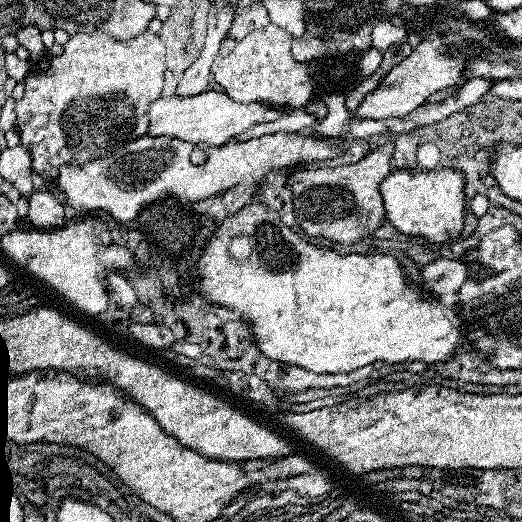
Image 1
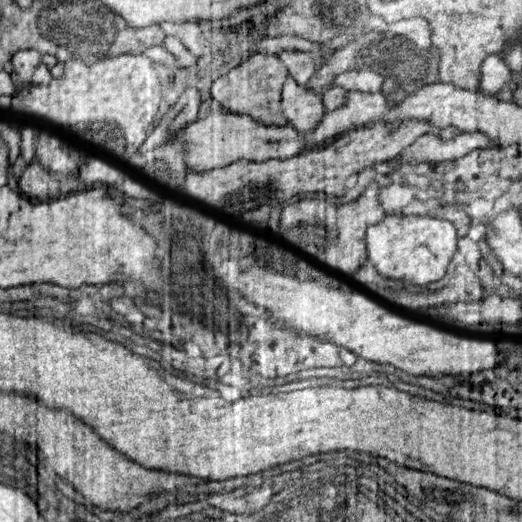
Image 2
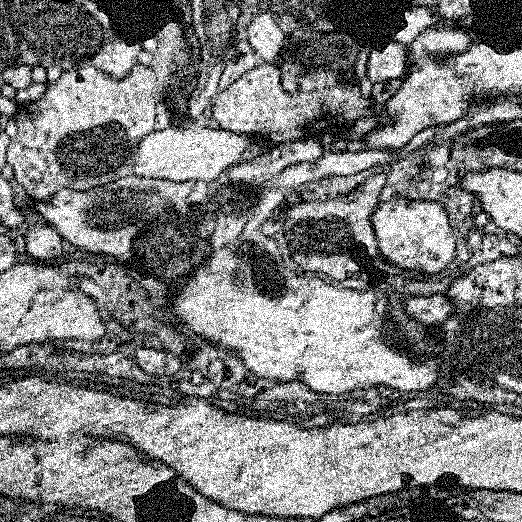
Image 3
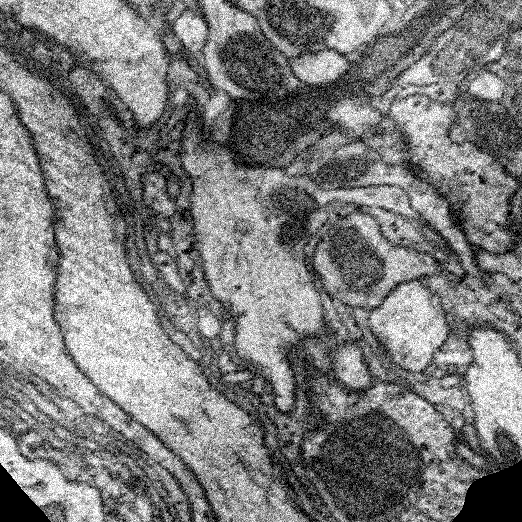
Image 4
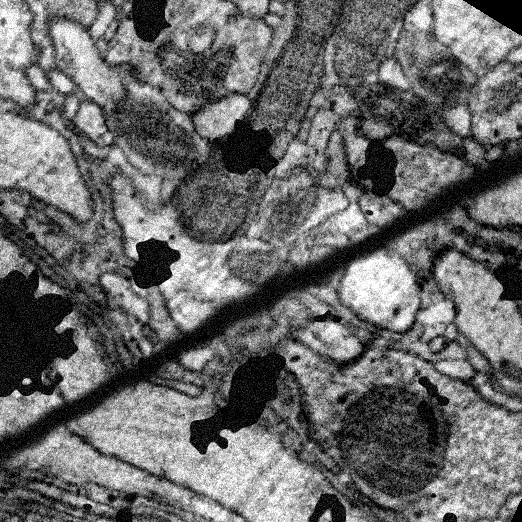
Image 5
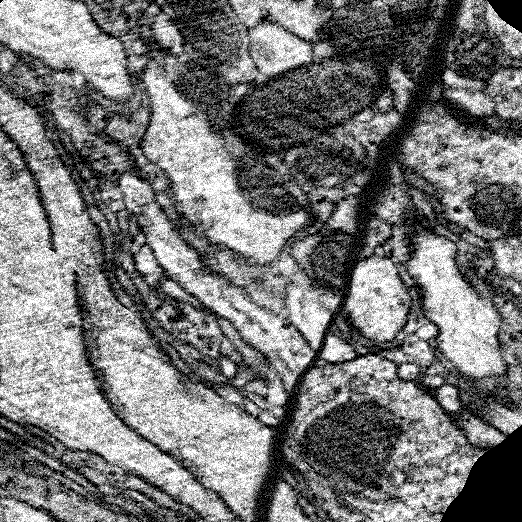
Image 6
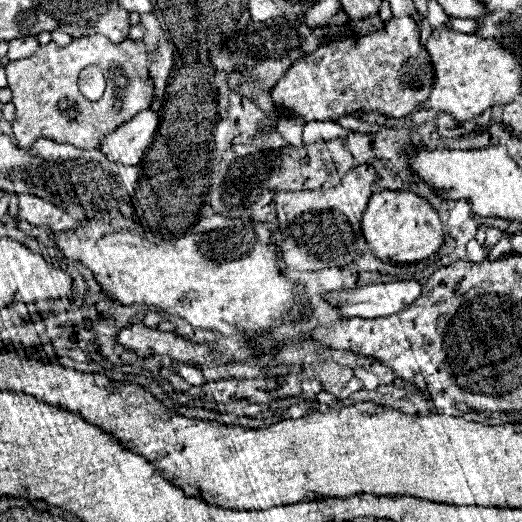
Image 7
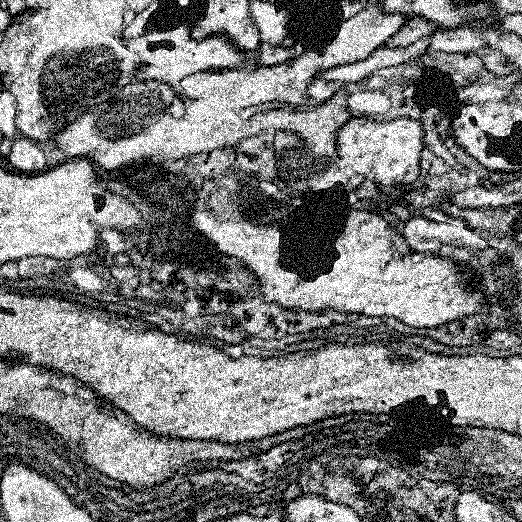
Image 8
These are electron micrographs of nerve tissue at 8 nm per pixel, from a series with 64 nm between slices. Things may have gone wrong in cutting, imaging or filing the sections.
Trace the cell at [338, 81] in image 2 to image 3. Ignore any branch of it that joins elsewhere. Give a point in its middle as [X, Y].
[388, 60]

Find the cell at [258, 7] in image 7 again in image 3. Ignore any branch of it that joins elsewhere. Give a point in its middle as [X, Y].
[265, 38]

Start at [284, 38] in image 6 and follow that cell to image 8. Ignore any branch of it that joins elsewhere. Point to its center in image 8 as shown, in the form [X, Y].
[167, 57]

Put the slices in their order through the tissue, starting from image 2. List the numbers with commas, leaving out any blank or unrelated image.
2, 8, 1, 3, 4, 5, 7, 6

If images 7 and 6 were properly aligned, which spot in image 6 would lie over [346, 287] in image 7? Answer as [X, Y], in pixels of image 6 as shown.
[318, 311]

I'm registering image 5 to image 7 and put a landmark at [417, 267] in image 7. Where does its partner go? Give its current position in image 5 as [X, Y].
[371, 330]

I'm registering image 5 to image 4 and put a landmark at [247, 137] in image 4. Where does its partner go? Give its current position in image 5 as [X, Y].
[194, 222]

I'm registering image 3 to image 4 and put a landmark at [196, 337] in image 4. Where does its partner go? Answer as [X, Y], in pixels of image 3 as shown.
[331, 405]

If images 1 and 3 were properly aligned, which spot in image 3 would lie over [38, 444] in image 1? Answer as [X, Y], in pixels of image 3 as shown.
[50, 500]

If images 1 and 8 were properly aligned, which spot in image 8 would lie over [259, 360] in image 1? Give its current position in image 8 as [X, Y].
[242, 306]

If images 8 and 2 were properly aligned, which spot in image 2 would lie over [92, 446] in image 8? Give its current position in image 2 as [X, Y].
[82, 475]

